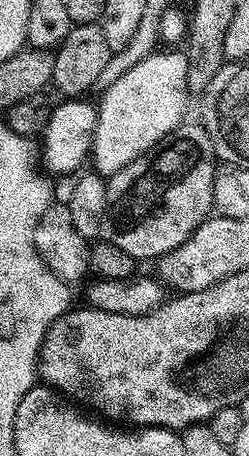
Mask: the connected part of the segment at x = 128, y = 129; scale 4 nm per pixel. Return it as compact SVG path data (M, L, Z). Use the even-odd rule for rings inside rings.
M154 51L143 59L143 63L135 63L127 75L119 75L111 87L107 87L101 94L101 101L97 105L97 129L93 132L93 148L91 150L91 165L102 175L118 173L127 163L139 159L155 143L159 143L172 129L186 120L185 108L189 105L191 94L187 87L187 59L184 52L161 53Z

